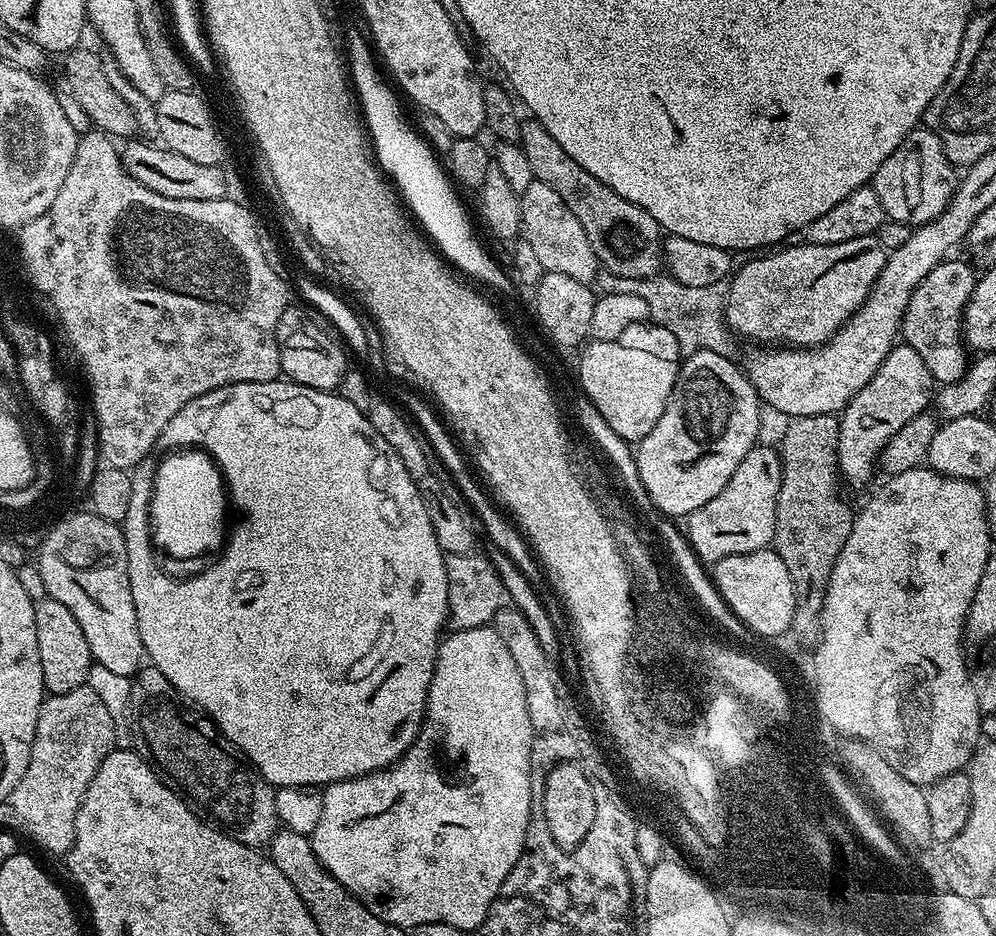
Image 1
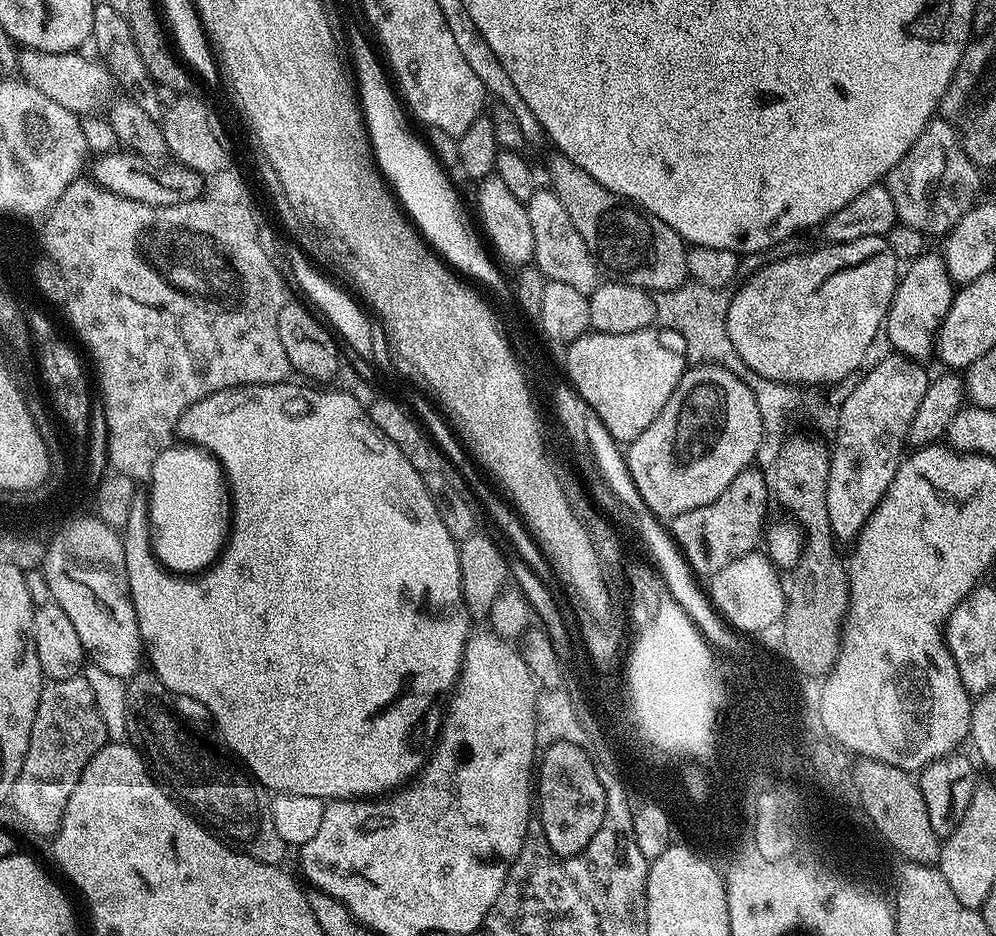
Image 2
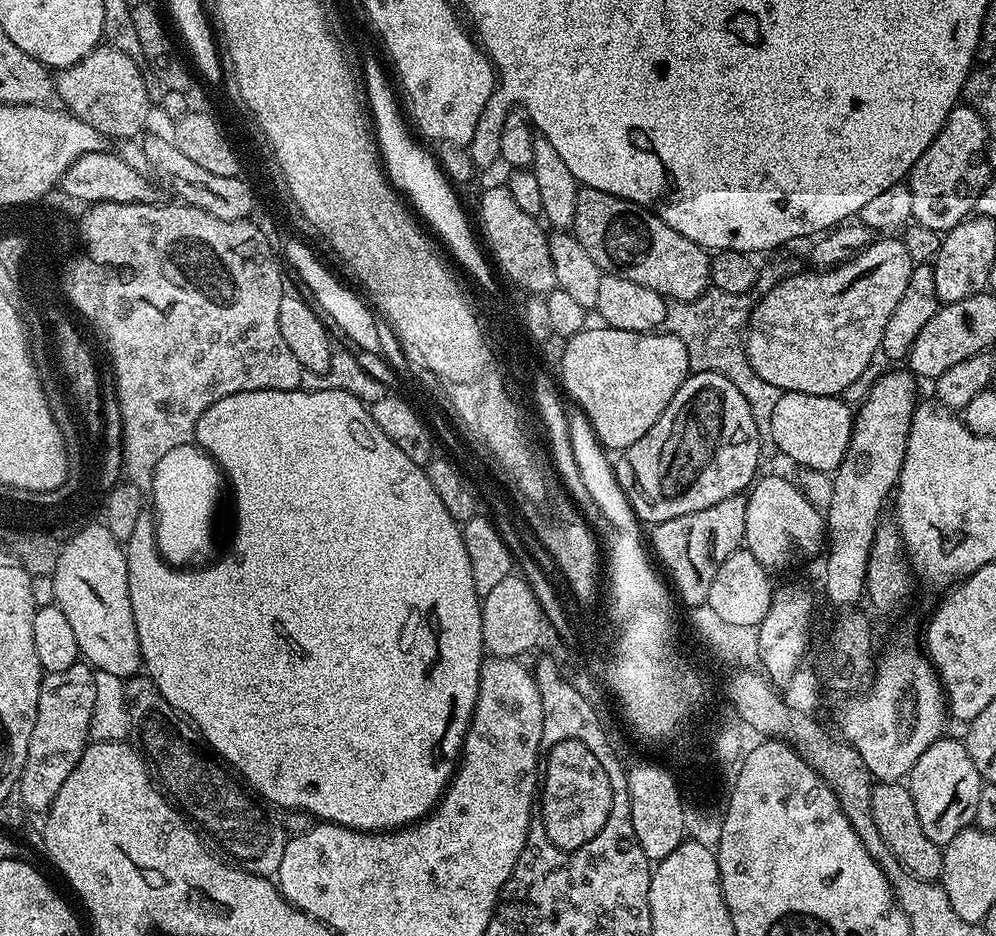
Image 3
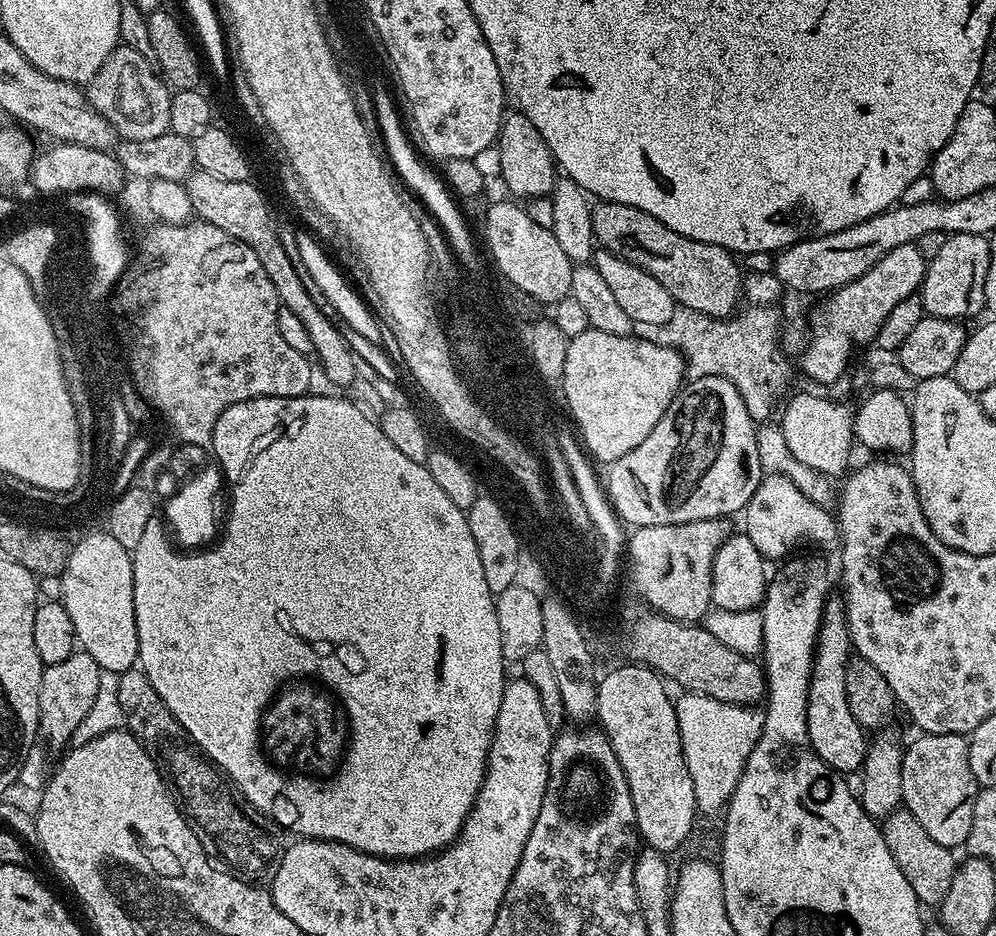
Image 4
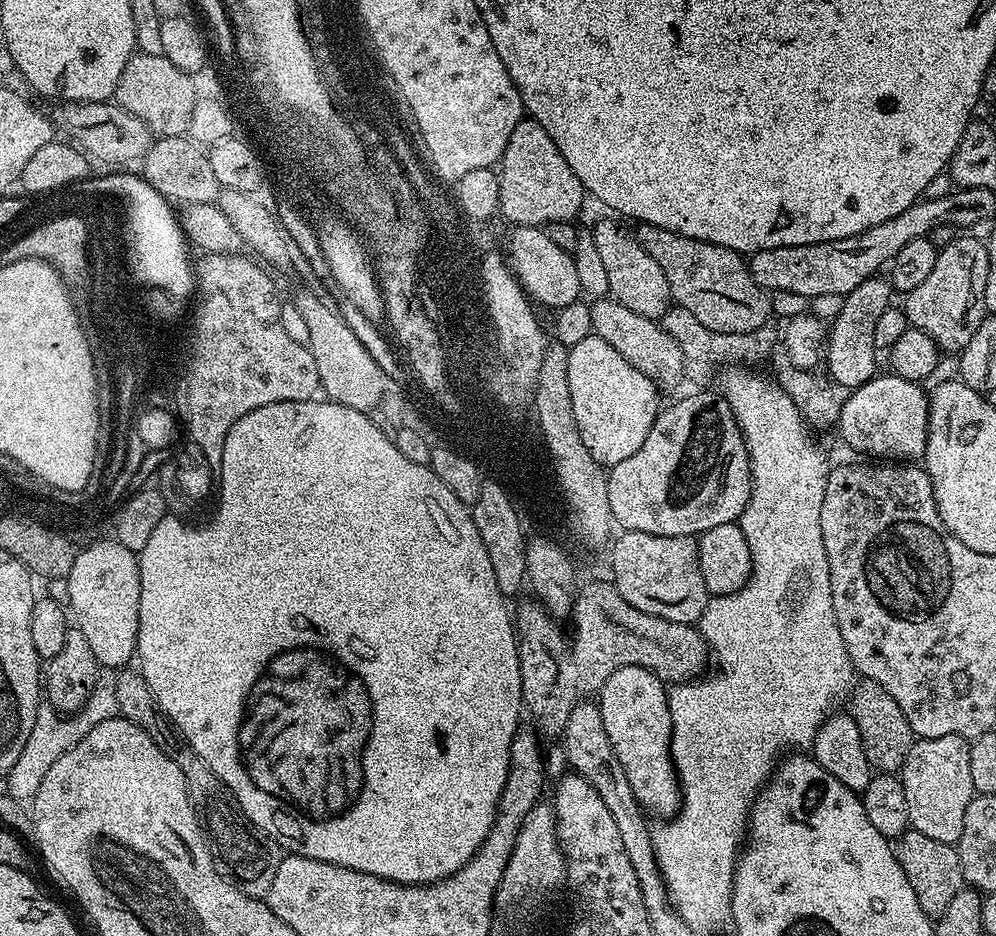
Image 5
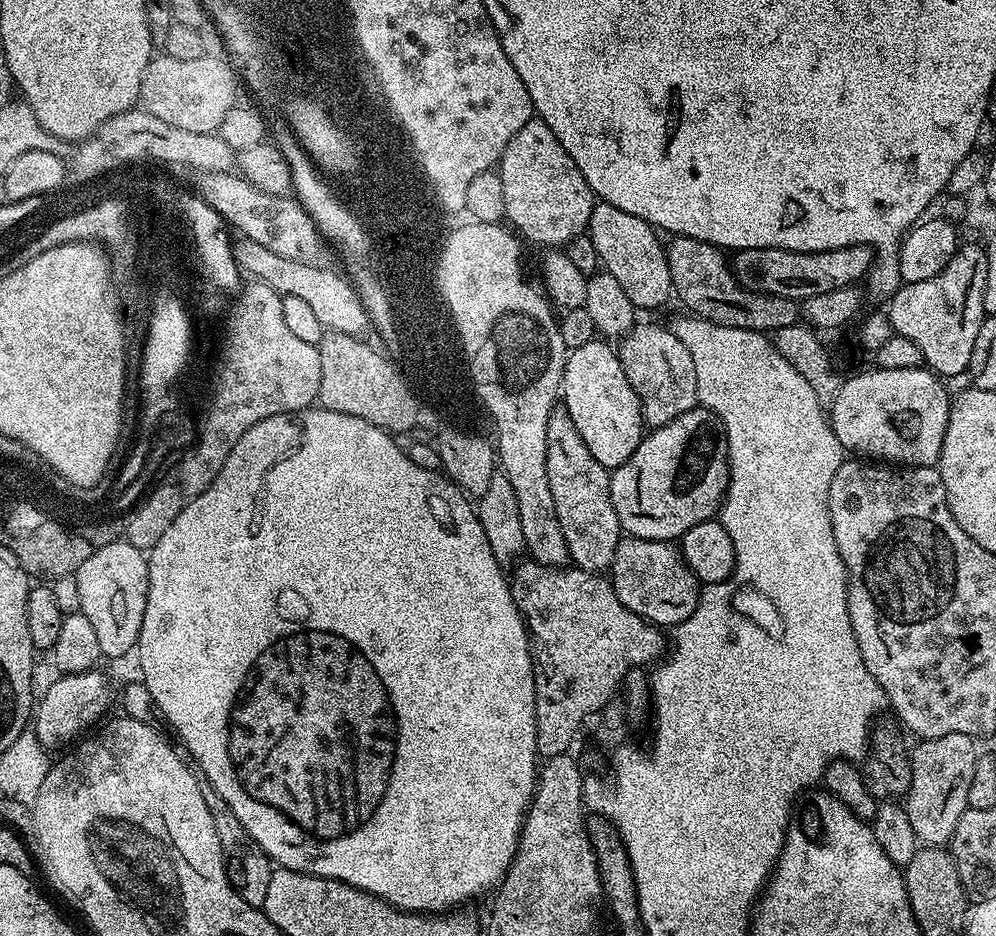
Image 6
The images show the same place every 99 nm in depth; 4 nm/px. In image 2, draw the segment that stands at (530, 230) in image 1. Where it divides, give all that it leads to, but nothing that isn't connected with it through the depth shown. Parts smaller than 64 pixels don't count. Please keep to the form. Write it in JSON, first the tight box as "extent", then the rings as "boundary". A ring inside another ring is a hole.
{"extent":[526,186,598,296],"boundary":[[[540,186],[528,200],[526,207],[530,214],[530,226],[534,229],[532,259],[535,267],[544,275],[545,281],[563,282],[565,286],[578,290],[578,294],[591,296],[598,283],[596,277],[598,265],[590,254],[586,242],[582,242],[582,234],[574,230],[574,222],[570,222],[570,214],[566,214],[566,206],[558,202],[555,192]]]}

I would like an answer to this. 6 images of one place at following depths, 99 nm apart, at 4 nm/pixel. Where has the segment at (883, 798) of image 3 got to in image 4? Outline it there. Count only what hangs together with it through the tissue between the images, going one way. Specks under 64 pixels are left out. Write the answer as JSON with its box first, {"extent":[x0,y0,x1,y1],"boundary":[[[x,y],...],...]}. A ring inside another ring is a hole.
{"extent":[882,810,958,906],"boundary":[[[897,810],[883,817],[882,831],[886,846],[890,846],[890,854],[894,854],[894,862],[898,862],[898,870],[906,874],[906,882],[914,889],[914,894],[921,905],[939,906],[950,894],[950,882],[958,867],[957,853],[951,848],[942,846],[926,834],[926,829],[907,810]]]}

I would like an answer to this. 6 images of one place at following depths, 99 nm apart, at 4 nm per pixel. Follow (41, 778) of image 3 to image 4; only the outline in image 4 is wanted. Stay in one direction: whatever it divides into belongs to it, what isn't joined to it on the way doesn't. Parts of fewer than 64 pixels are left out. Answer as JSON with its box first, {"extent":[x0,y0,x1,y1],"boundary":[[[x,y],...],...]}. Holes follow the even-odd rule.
{"extent":[38,650,100,749],"boundary":[[[82,650],[74,651],[66,662],[47,665],[42,674],[42,686],[38,690],[38,714],[40,715],[39,735],[44,736],[54,747],[63,749],[71,741],[75,730],[82,725],[86,714],[94,706],[98,693],[100,674],[98,662]]]}

